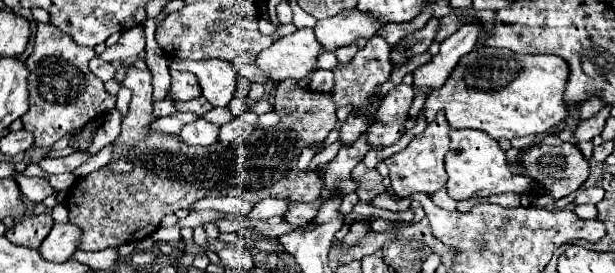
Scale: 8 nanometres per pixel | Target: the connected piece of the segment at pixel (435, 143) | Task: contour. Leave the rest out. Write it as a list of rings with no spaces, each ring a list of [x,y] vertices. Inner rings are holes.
[[[439,111],[435,121],[429,123],[425,127],[423,133],[419,133],[409,145],[407,149],[391,155],[389,159],[385,159],[387,167],[389,167],[389,177],[391,177],[391,187],[395,191],[397,197],[409,197],[413,193],[427,193],[433,195],[435,191],[443,189],[447,183],[447,173],[443,167],[443,159],[449,151],[449,123],[445,119],[445,113]]]

